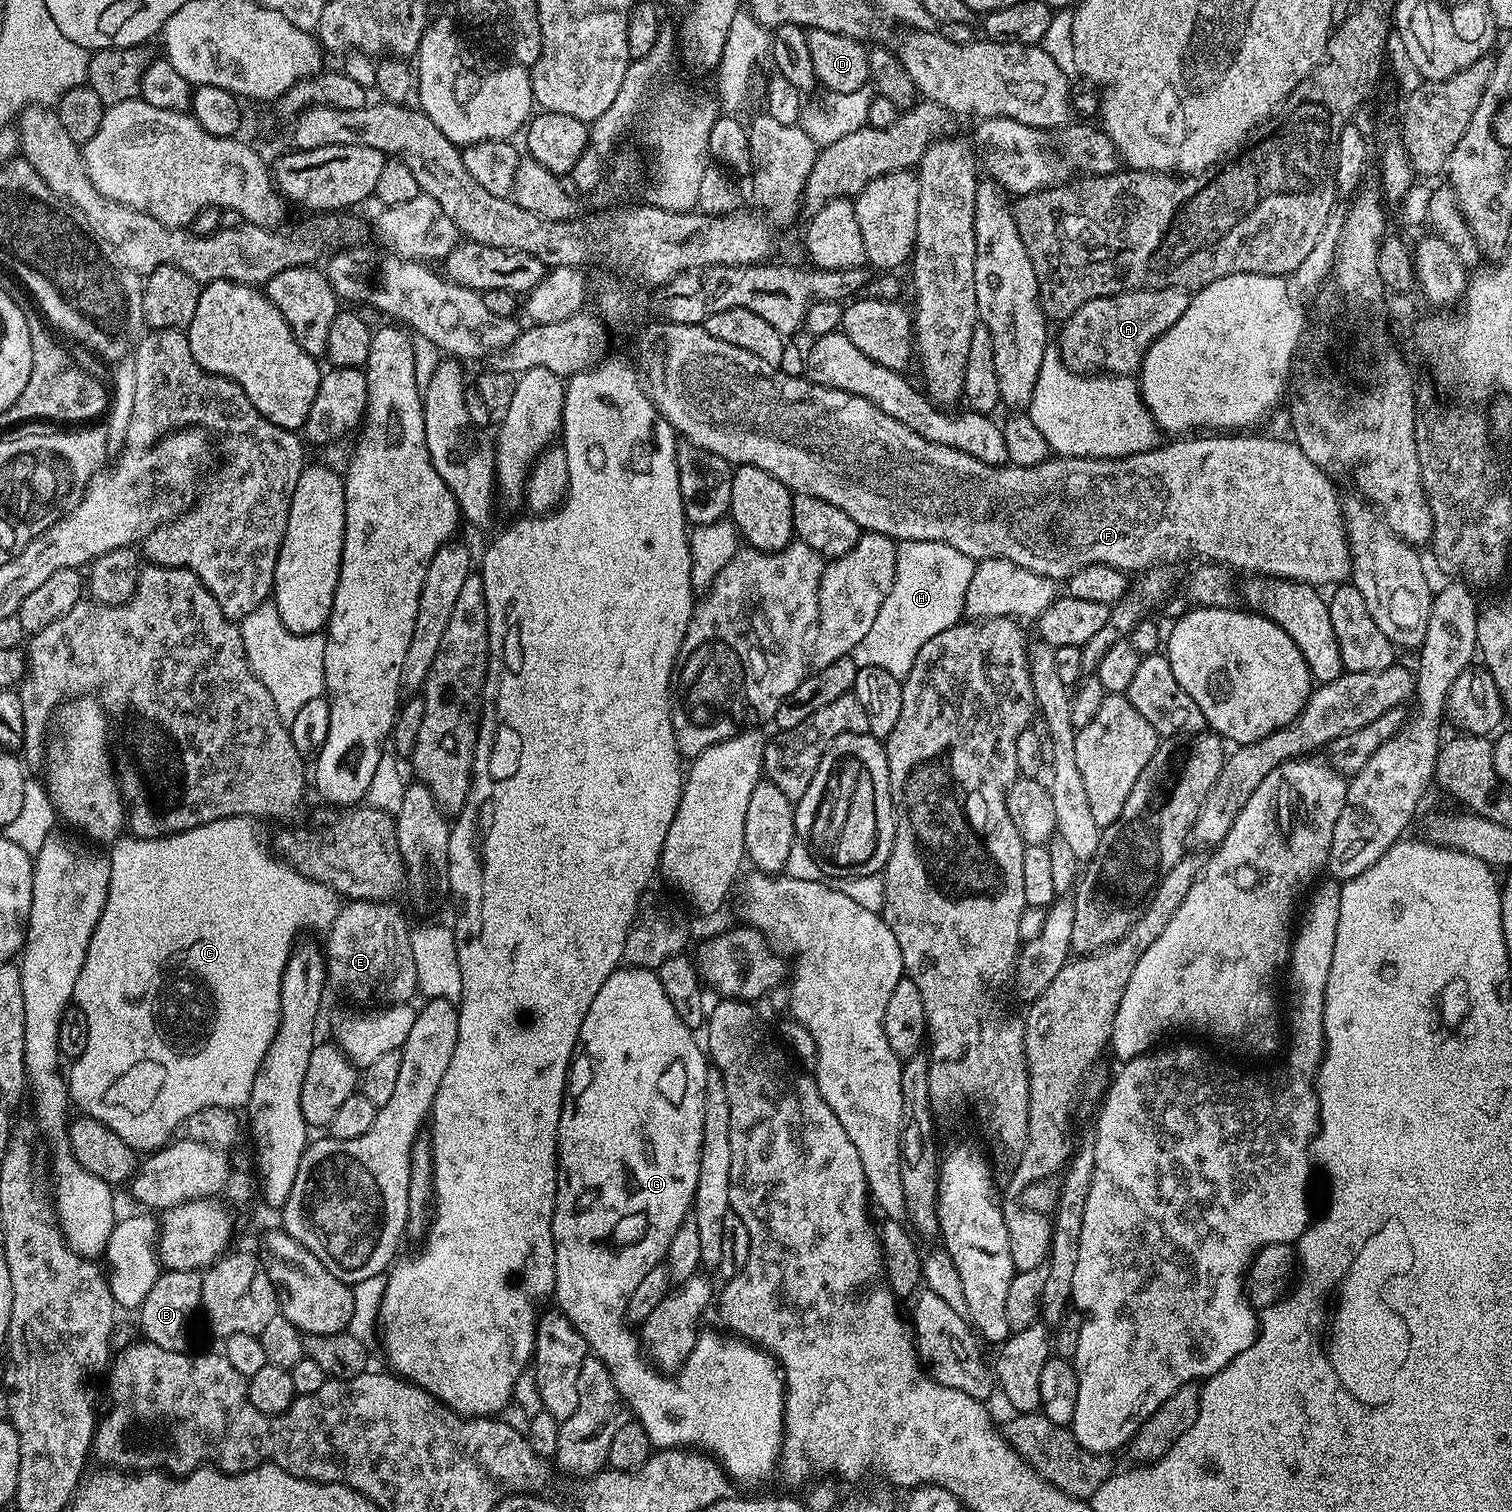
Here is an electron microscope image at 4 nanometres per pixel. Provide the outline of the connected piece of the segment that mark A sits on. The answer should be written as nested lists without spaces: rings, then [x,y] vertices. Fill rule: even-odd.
[[[1143,288],[1140,292],[1088,300],[1063,321],[1058,341],[1062,362],[1070,370],[1085,374],[1135,373],[1151,344],[1186,314],[1189,299],[1189,293],[1182,288]]]

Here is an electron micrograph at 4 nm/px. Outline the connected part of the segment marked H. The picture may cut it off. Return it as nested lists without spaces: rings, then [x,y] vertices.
[[[899,541],[894,586],[890,586],[890,594],[886,594],[874,626],[870,626],[866,638],[850,653],[856,667],[879,666],[889,674],[908,676],[914,658],[918,658],[918,650],[922,650],[934,634],[942,634],[942,630],[961,623],[966,590],[970,578],[974,578],[976,565],[977,561],[962,554],[962,550],[954,550],[954,546],[942,542]]]

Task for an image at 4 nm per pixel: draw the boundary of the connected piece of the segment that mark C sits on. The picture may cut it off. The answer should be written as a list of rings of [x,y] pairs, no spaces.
[[[231,816],[157,840],[121,838],[111,845],[110,886],[106,906],[90,938],[86,962],[82,966],[82,974],[78,974],[72,995],[75,1007],[80,1008],[86,1018],[86,1054],[74,1061],[69,1072],[67,1069],[66,1079],[71,1103],[75,1107],[77,1104],[83,1115],[110,1126],[110,1130],[114,1130],[114,1134],[118,1134],[118,1138],[136,1149],[137,1153],[151,1154],[163,1148],[177,1135],[182,1121],[190,1118],[190,1114],[198,1114],[198,1110],[206,1110],[206,1106],[240,1110],[247,1105],[258,1066],[262,1066],[262,1058],[266,1058],[266,1050],[270,1050],[270,1042],[274,1042],[274,1034],[280,1025],[282,974],[288,956],[297,943],[296,935],[300,928],[328,930],[335,922],[337,893],[317,880],[308,880],[298,874],[283,859],[275,855],[267,856],[252,824],[255,823],[251,819]]]

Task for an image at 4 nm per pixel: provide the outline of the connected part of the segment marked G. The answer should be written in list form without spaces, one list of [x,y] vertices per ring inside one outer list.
[[[621,966],[602,982],[602,990],[598,990],[594,1002],[590,1002],[590,1010],[586,1010],[586,1018],[582,1022],[582,1030],[578,1034],[576,1049],[572,1055],[572,1065],[568,1068],[568,1085],[564,1088],[564,1105],[558,1122],[556,1135],[556,1209],[552,1215],[552,1237],[556,1243],[556,1291],[559,1311],[576,1324],[578,1334],[588,1343],[591,1355],[597,1356],[610,1370],[617,1386],[624,1384],[656,1384],[656,1392],[627,1392],[622,1396],[623,1403],[632,1407],[631,1415],[642,1425],[648,1435],[649,1445],[653,1449],[691,1448],[703,1450],[722,1462],[722,1467],[737,1485],[756,1484],[768,1475],[775,1473],[778,1461],[784,1447],[784,1384],[782,1369],[776,1359],[764,1349],[755,1344],[741,1340],[739,1336],[720,1332],[701,1331],[696,1338],[694,1350],[690,1350],[688,1359],[675,1374],[665,1374],[650,1363],[647,1355],[612,1356],[612,1340],[620,1336],[620,1331],[626,1328],[628,1303],[638,1290],[638,1282],[646,1278],[648,1271],[665,1259],[666,1249],[670,1246],[670,1238],[684,1225],[686,1217],[692,1211],[692,1199],[698,1186],[698,1162],[702,1150],[702,1114],[706,1098],[706,1074],[710,1067],[706,1059],[705,1049],[695,1040],[693,1029],[678,1018],[674,1006],[670,1006],[670,998],[666,998],[666,990],[662,990],[662,982],[655,971],[650,968],[633,968]]]

